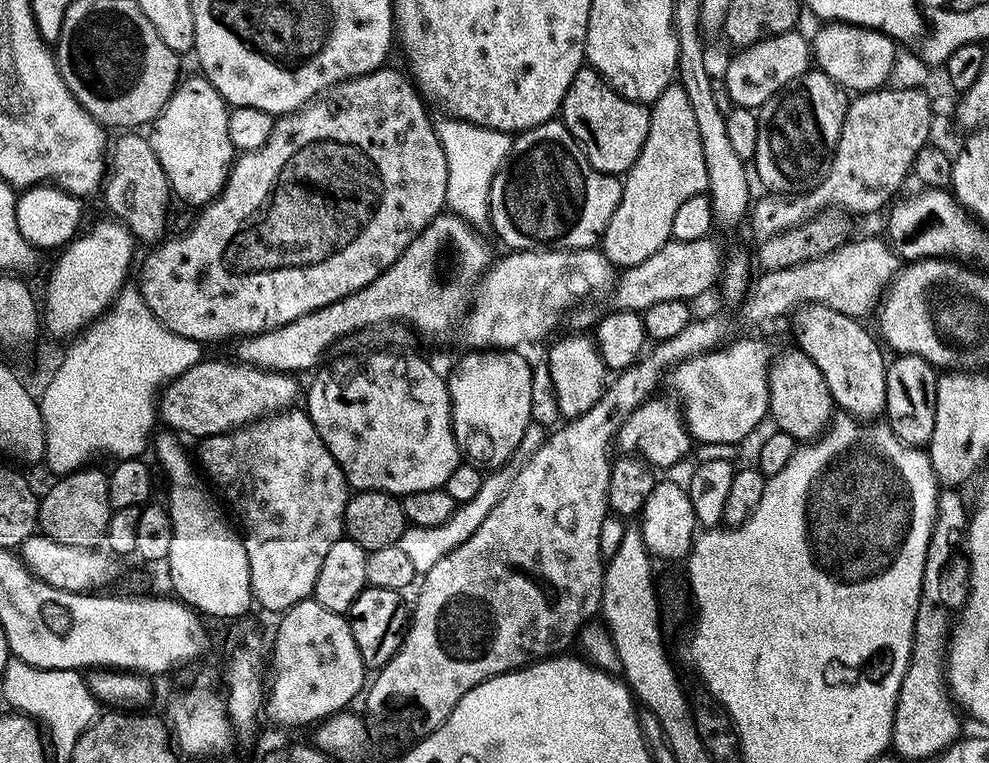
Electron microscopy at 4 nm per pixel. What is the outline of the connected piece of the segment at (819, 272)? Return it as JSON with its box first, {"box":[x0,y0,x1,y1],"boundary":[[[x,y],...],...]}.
{"box":[743,236,901,324],"boundary":[[[868,236],[865,240],[852,238],[821,257],[810,258],[784,269],[761,271],[760,278],[755,279],[743,301],[744,316],[750,323],[760,324],[775,316],[787,317],[801,304],[825,304],[830,306],[830,310],[838,310],[838,314],[864,318],[868,311],[871,313],[879,305],[901,267],[901,257],[887,239],[879,240],[876,236]]]}

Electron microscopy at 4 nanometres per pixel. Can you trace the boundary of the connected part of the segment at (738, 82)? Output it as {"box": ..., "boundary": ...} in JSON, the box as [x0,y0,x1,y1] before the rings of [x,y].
{"box":[722,30,814,110],"boundary":[[[800,30],[767,36],[766,39],[751,44],[749,48],[739,49],[735,54],[737,56],[725,66],[722,79],[733,105],[753,110],[759,110],[774,93],[782,91],[786,85],[794,82],[794,78],[809,71],[814,60],[809,37],[804,37]]]}

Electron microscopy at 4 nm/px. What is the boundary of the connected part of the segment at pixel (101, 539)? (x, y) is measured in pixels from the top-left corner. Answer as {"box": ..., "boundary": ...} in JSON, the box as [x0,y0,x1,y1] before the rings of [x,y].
{"box":[38,466,113,548],"boundary":[[[84,466],[66,476],[61,476],[48,488],[45,496],[39,497],[40,515],[38,528],[43,535],[54,538],[54,542],[66,542],[66,546],[82,546],[83,548],[100,548],[108,539],[108,523],[113,514],[113,506],[108,497],[108,472],[99,472],[96,468]]]}

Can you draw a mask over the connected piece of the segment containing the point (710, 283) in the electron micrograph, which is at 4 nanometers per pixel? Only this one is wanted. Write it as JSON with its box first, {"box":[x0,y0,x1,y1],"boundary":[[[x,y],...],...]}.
{"box":[611,235,722,313],"boundary":[[[711,235],[694,238],[694,242],[668,239],[662,250],[654,250],[646,262],[638,262],[632,268],[619,273],[611,289],[613,309],[622,312],[644,313],[654,302],[674,302],[675,300],[695,301],[695,296],[717,287],[721,279],[722,255],[720,248],[712,241]]]}

